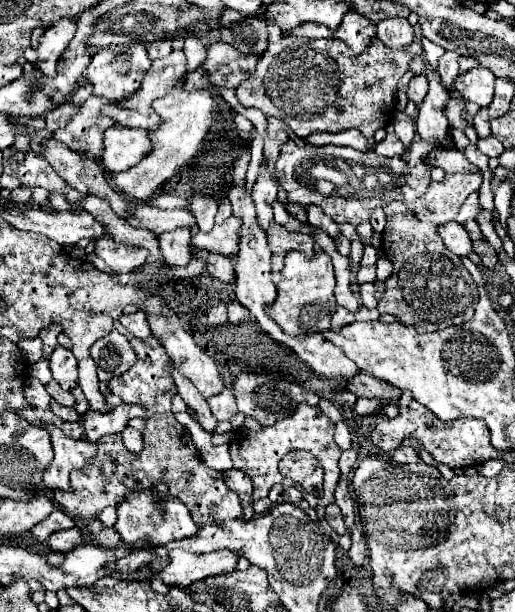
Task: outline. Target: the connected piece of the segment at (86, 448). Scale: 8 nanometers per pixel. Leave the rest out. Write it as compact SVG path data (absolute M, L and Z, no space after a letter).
M45 422L41 426L45 430L51 430L51 434L53 434L51 444L53 444L53 452L55 452L53 462L45 470L43 484L49 490L71 490L69 488L71 470L83 468L89 458L97 456L97 442L91 442L87 438L81 438L81 440L67 438L61 430L57 430L55 426L49 426Z

